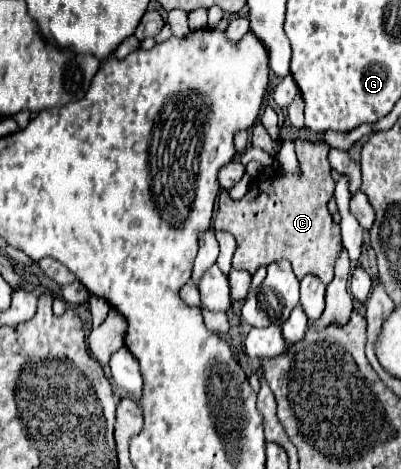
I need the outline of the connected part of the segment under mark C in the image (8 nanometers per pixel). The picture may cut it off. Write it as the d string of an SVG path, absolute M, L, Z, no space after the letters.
M295 140L295 150L297 150L297 158L303 172L299 178L285 176L285 174L261 178L259 174L251 180L253 184L249 184L249 192L241 200L231 200L227 192L221 192L221 202L219 202L219 210L213 224L215 224L215 230L231 232L237 240L237 252L233 256L235 270L247 270L255 274L259 266L267 266L277 260L289 260L297 278L303 278L305 274L313 274L327 286L333 280L335 260L339 258L343 250L340 226L333 221L327 210L327 202L331 200L333 190L335 190L335 180L331 176L331 166L327 160L329 144L321 140Z

